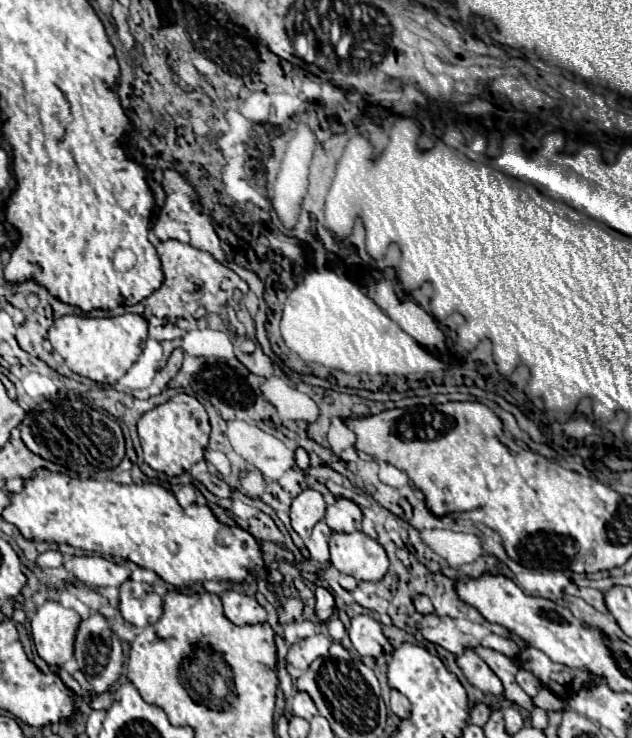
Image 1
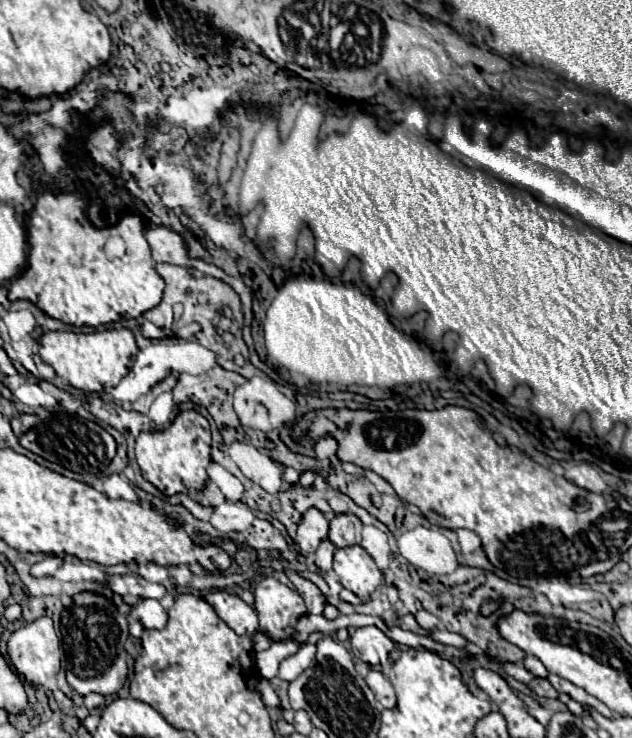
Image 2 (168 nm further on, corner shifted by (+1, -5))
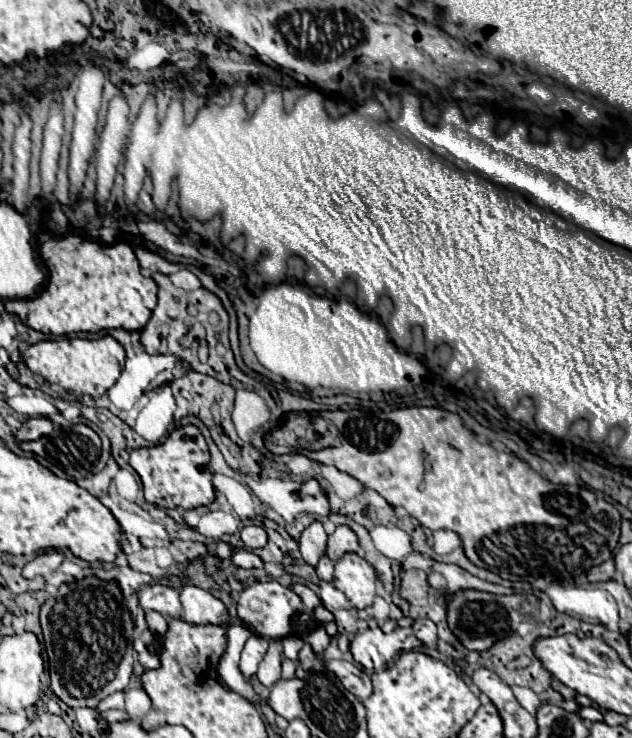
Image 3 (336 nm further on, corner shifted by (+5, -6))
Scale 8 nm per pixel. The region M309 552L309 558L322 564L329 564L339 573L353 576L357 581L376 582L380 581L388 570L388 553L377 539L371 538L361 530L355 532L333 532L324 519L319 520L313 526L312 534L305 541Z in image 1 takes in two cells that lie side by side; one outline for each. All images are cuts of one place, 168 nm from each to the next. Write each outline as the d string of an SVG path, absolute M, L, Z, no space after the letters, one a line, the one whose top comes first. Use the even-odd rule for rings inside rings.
M324 519L319 520L313 526L312 534L309 534L308 539L305 541L310 559L316 560L319 563L322 562L322 564L329 564L330 553L328 539L331 534L332 530L324 522Z
M361 530L355 532L333 532L328 539L329 566L339 573L353 576L357 581L376 582L380 581L388 570L388 553L377 539L371 538Z

